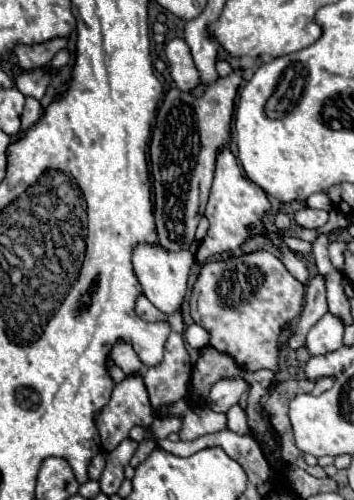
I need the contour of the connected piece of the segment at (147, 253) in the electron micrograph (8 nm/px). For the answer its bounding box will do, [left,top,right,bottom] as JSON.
[132,242,194,314]

